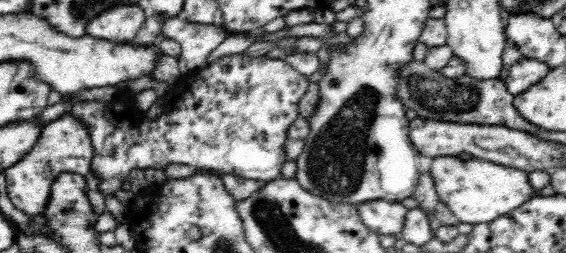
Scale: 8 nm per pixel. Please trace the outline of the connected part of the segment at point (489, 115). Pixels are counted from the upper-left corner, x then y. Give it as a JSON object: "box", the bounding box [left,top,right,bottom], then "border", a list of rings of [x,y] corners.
{"box":[396,61,541,135],"border":[[[413,61],[400,70],[400,81],[396,86],[398,97],[406,108],[415,110],[419,117],[441,122],[461,124],[491,124],[525,131],[533,135],[541,129],[538,124],[525,120],[513,104],[514,98],[501,78],[481,80],[467,74],[459,78],[447,78],[433,71],[424,62]]]}

